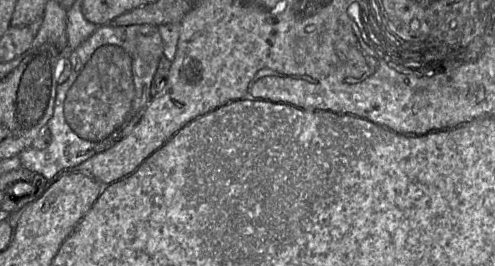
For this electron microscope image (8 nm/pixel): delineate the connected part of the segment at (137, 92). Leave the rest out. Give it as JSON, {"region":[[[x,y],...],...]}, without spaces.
{"region":[[[156,25],[97,26],[94,33],[71,52],[70,77],[57,86],[53,116],[47,124],[52,134],[51,143],[43,150],[37,150],[33,146],[24,149],[18,155],[21,167],[51,181],[61,171],[81,164],[125,137],[152,99],[151,85],[163,54],[164,44]]]}

